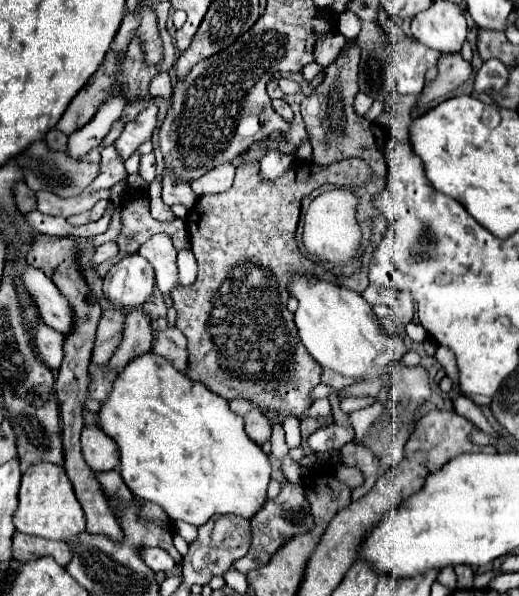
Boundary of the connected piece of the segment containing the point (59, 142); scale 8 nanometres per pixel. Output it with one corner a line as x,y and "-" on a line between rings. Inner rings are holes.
51,129
47,135
45,135
45,141
51,149
55,151
65,151
65,145
67,145
67,137
65,133
57,133
55,129

